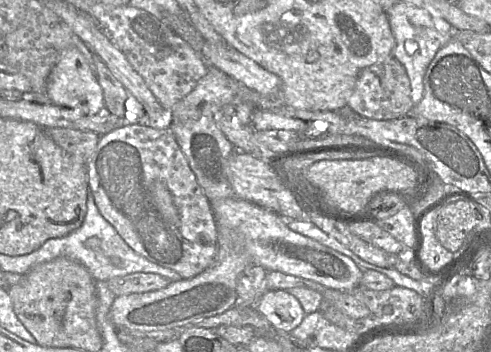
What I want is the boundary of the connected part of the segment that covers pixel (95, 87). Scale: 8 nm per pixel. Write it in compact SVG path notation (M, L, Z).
M75 46L69 47L51 70L45 93L50 104L78 109L86 115L96 115L105 109L103 89L98 82L92 59Z

